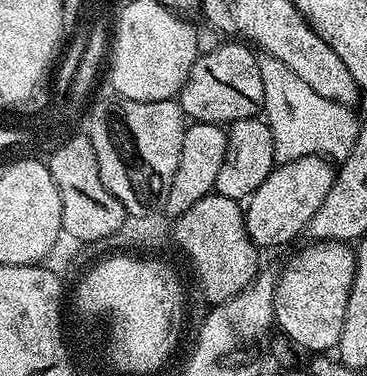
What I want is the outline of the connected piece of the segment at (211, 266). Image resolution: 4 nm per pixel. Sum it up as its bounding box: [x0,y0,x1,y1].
[172,194,259,300]

